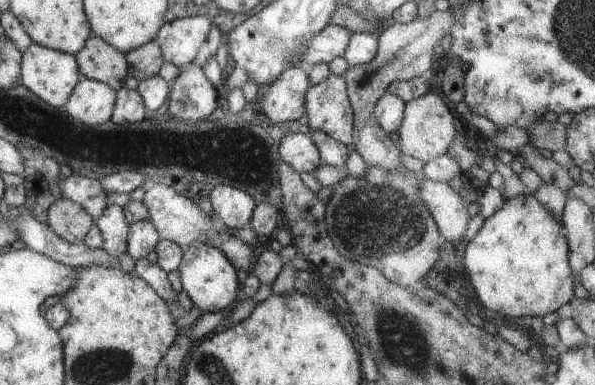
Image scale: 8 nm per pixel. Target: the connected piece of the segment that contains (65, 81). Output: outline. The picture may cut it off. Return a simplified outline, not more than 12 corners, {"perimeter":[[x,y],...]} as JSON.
{"perimeter":[[35,43],[22,53],[21,83],[55,109],[80,77],[73,55]]}

